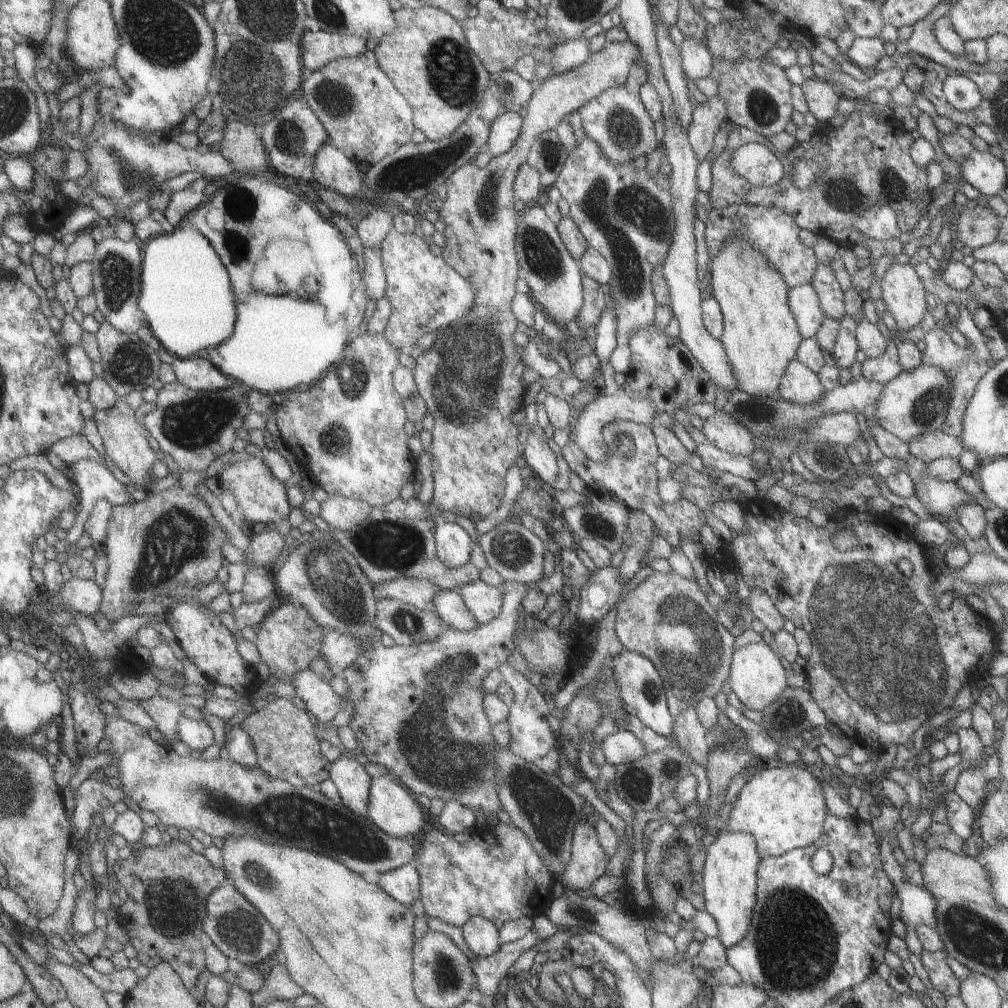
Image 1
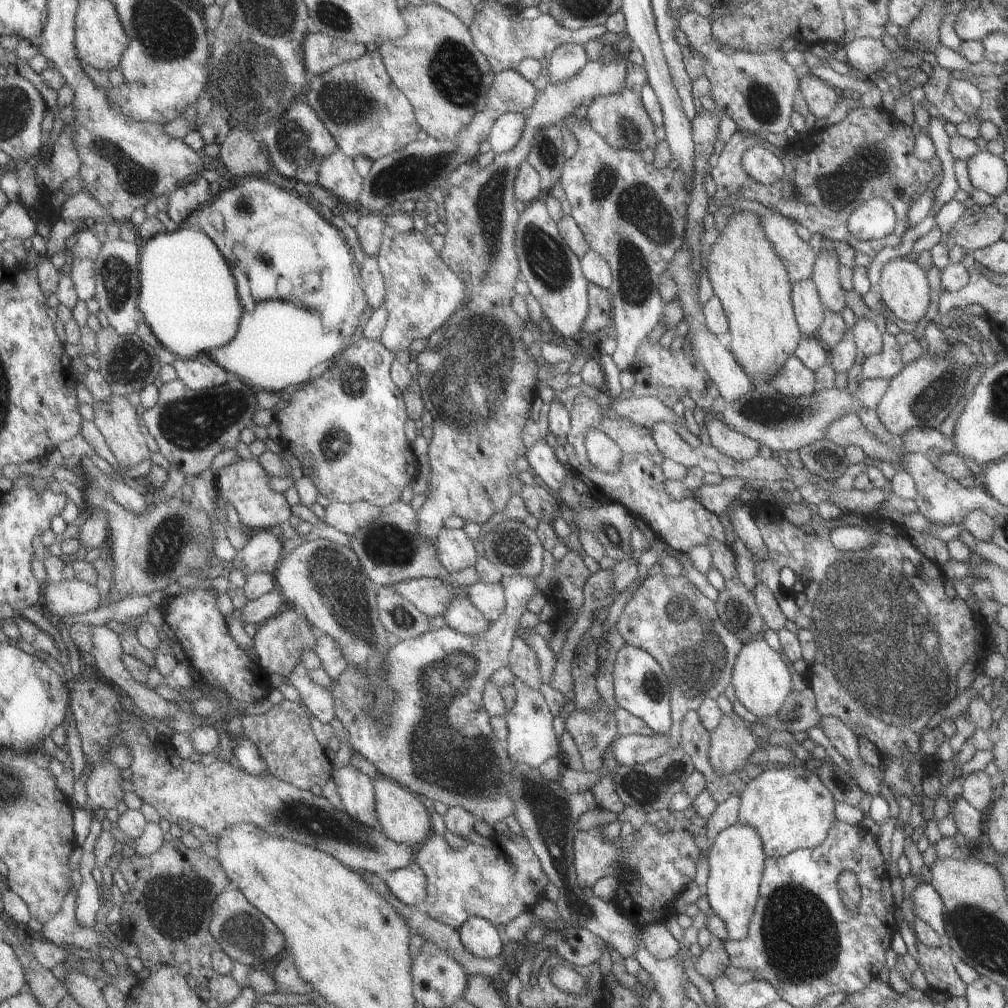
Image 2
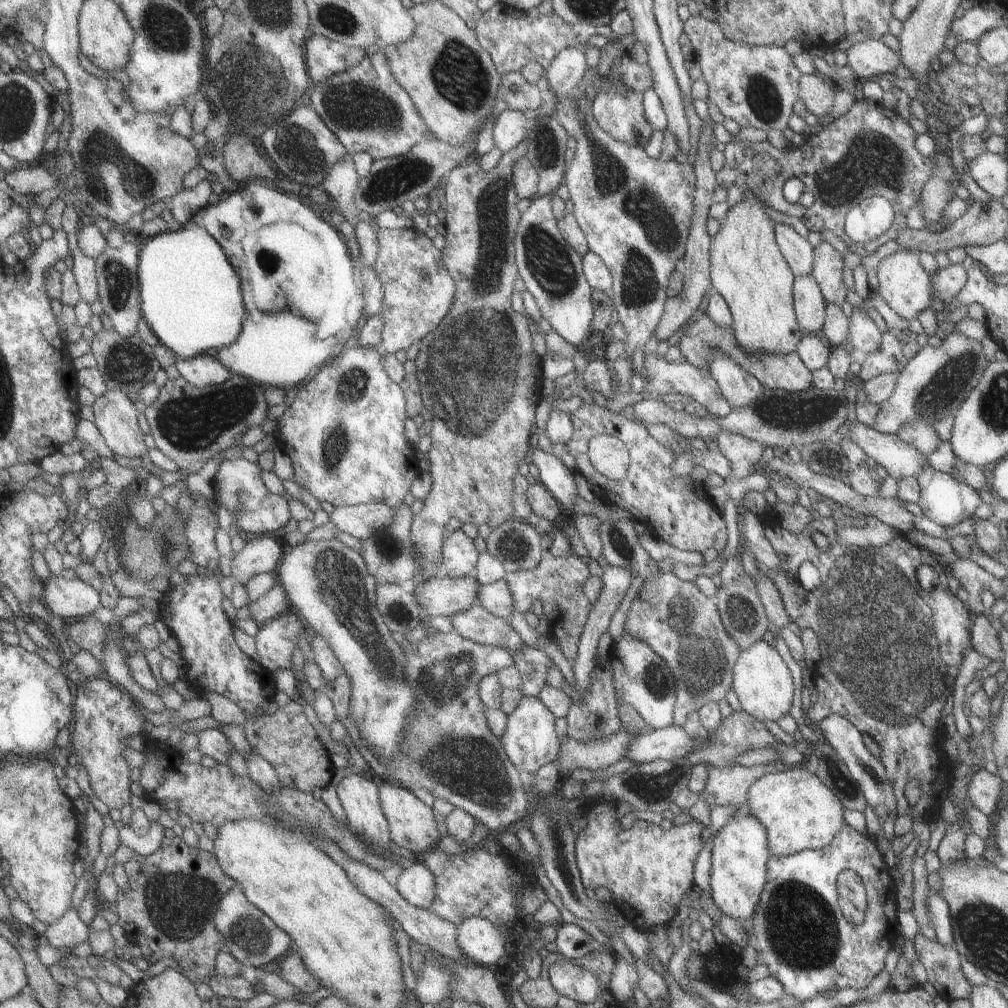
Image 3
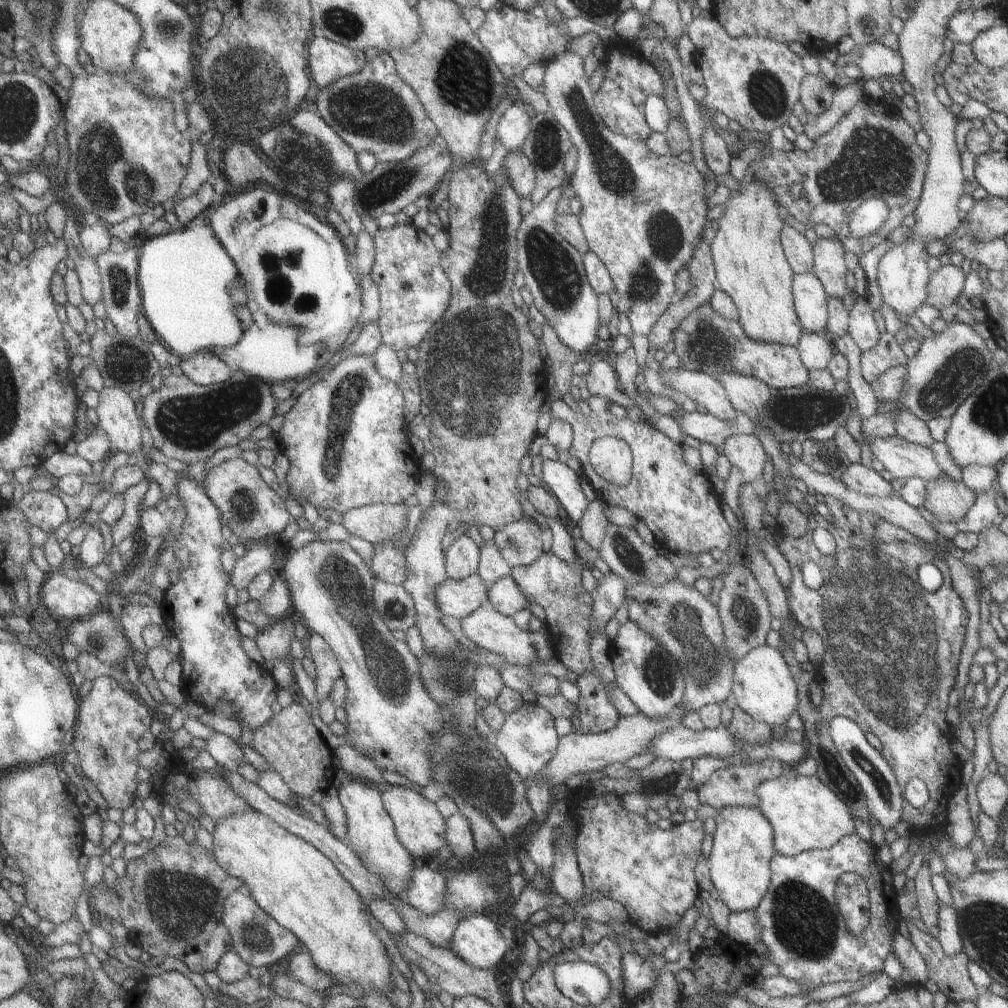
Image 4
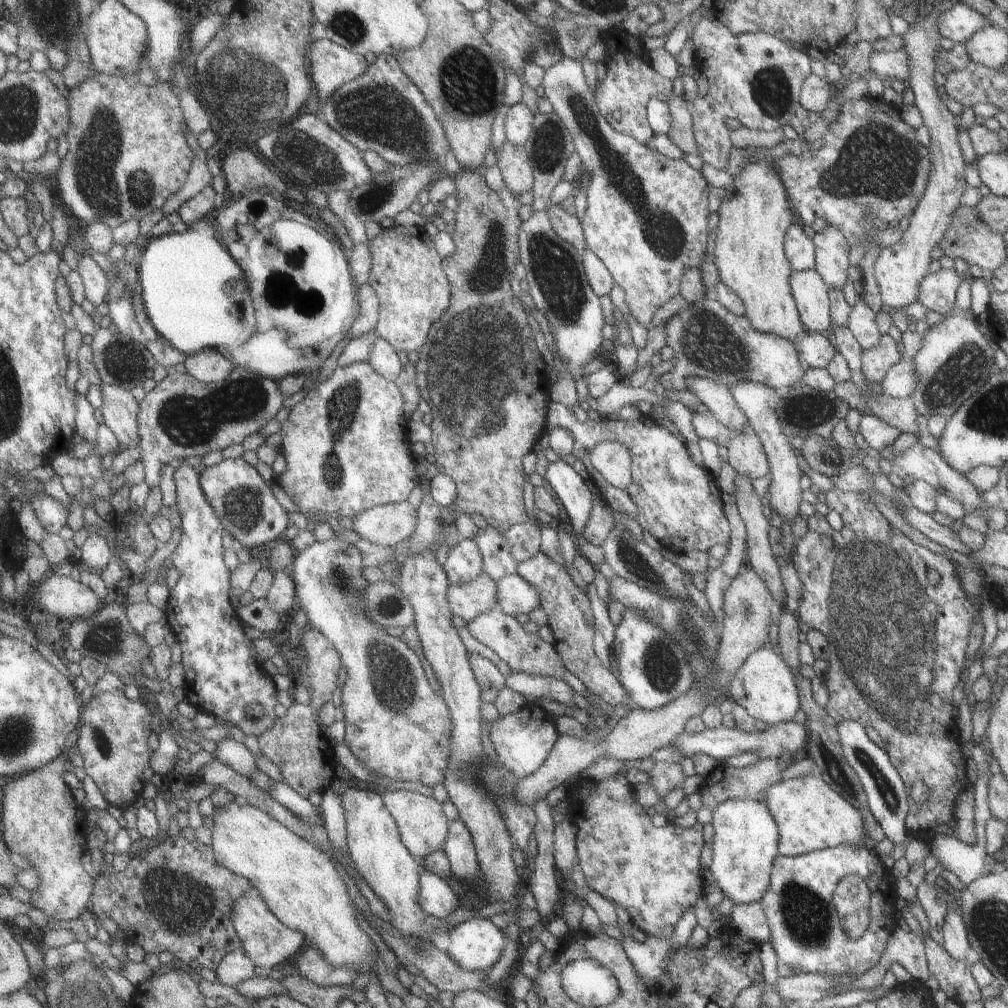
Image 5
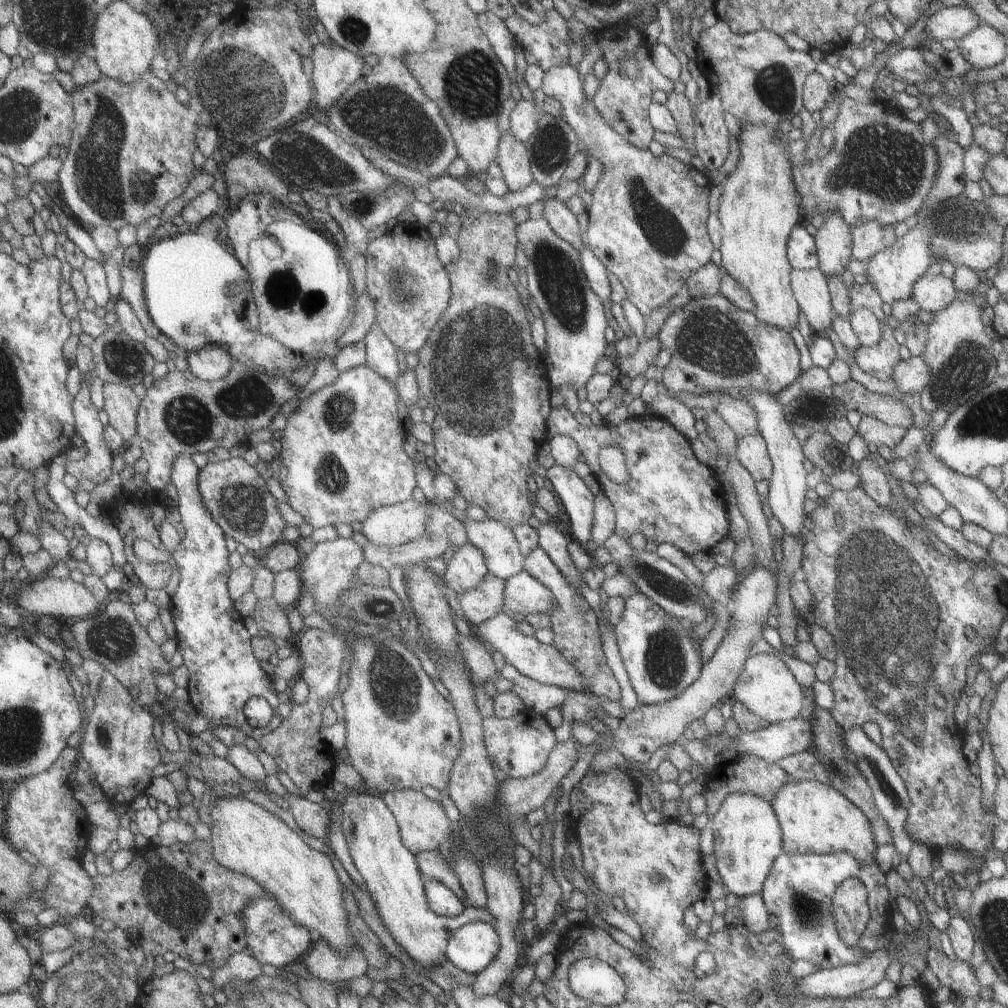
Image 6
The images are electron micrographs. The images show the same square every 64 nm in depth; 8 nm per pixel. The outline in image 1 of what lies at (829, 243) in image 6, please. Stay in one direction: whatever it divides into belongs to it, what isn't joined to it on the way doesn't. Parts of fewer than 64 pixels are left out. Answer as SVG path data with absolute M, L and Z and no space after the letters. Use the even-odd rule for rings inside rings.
M828 262L817 264L809 286L815 292L819 309L824 318L831 318L831 320L839 322L844 316L843 291L839 288Z

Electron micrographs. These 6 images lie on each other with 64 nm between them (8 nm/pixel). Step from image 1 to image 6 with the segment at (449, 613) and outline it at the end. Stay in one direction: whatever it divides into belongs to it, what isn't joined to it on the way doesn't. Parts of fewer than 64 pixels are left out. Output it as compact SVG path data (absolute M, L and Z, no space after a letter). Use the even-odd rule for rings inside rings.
M497 612L477 624L470 625L471 633L487 650L499 652L506 664L512 666L521 676L533 679L538 683L552 685L558 688L569 688L575 692L587 691L587 684L579 672L563 659L552 644L541 644L534 636L526 636L517 630L517 622L510 615Z

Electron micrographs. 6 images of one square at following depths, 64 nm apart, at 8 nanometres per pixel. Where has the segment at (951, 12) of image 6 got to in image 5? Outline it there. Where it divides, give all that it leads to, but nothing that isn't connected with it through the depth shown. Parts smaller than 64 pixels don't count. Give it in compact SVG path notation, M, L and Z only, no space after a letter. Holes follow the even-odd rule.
M957 3L937 18L937 32L941 39L948 39L953 44L964 43L987 24L987 18L981 16L981 12Z

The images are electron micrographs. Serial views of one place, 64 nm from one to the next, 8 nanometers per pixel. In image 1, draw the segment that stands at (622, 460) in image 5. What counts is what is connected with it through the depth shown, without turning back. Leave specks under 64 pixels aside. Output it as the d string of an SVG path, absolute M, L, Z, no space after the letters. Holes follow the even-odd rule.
M621 387L611 396L604 395L599 389L599 396L585 404L580 412L576 413L577 416L574 416L575 420L573 422L575 422L575 425L573 428L569 427L567 448L582 453L591 461L601 460L605 450L607 450L607 444L603 442L600 431L606 423L612 422L614 419L622 419L633 423L649 425L649 422L655 416L655 412L657 410L655 410L655 406L651 406L651 402L647 402L647 400L631 400L631 398L627 398L623 394Z

